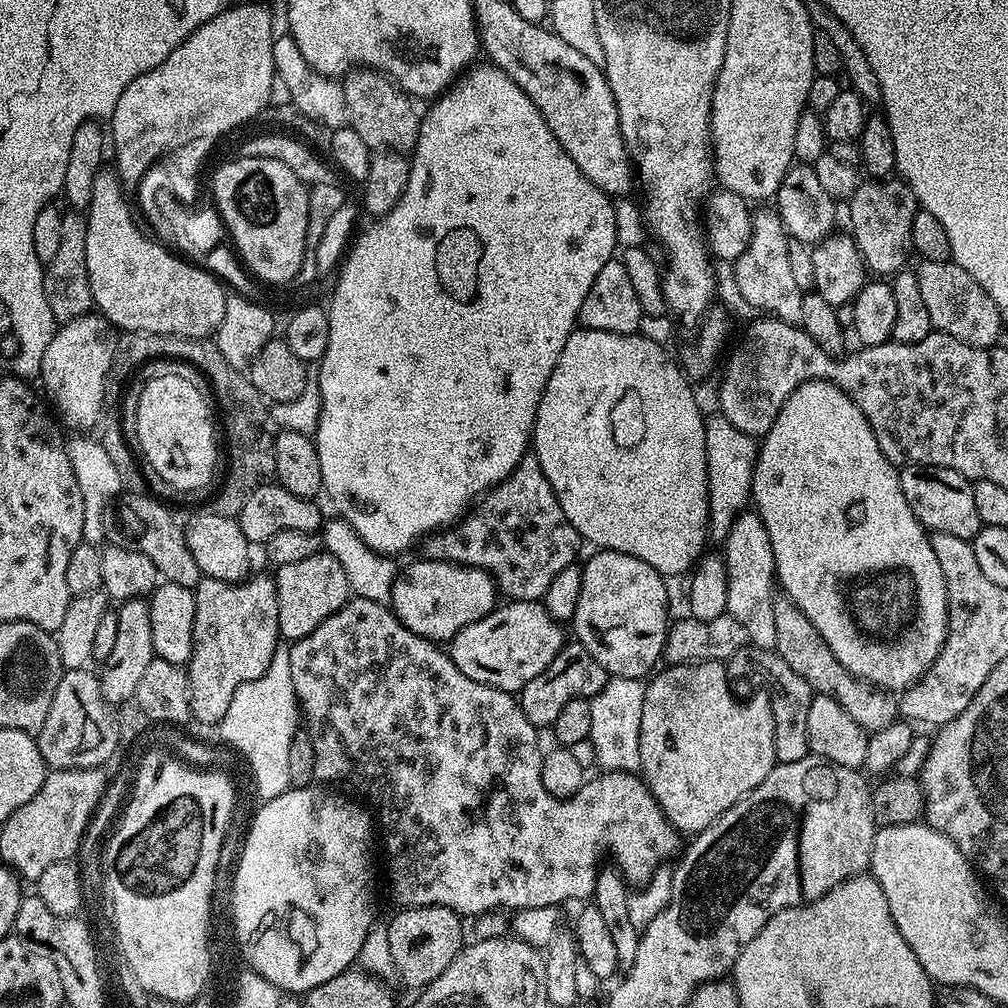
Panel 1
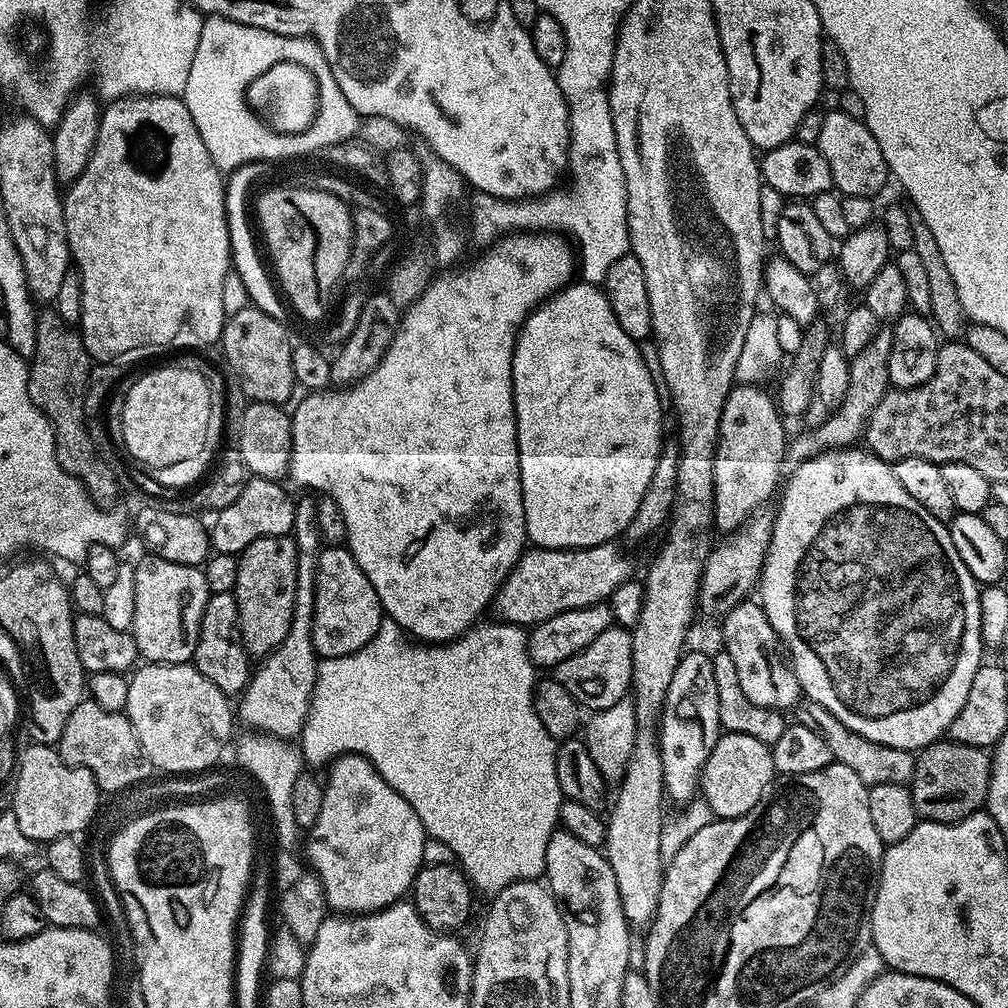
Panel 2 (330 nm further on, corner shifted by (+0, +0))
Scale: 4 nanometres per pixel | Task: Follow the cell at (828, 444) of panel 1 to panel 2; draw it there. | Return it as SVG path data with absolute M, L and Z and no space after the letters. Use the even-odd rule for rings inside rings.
M860 446L829 448L795 465L791 471L792 477L789 480L787 477L778 496L780 509L774 512L770 546L764 559L764 569L760 572L758 602L766 610L770 626L774 626L790 657L790 667L798 678L801 693L807 699L818 702L818 706L830 710L830 714L834 714L842 726L854 730L854 734L870 742L894 746L910 753L927 744L935 744L947 733L954 718L958 718L958 710L966 706L966 694L970 694L974 674L982 663L980 652L983 653L985 647L980 637L981 585L977 584L970 570L966 570L966 562L958 558L958 550L954 550L954 542L950 542L947 523L922 510L922 506L918 506L918 502L914 502L914 498L902 490L898 478L894 478L889 461L878 458Z

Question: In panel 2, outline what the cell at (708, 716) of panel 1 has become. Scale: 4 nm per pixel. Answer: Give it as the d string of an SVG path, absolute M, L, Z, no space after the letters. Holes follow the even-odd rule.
M724 732L716 739L710 758L706 758L699 791L716 818L738 818L753 808L758 798L762 798L762 794L772 785L775 772L769 745L758 742L758 738L750 738L750 734Z

